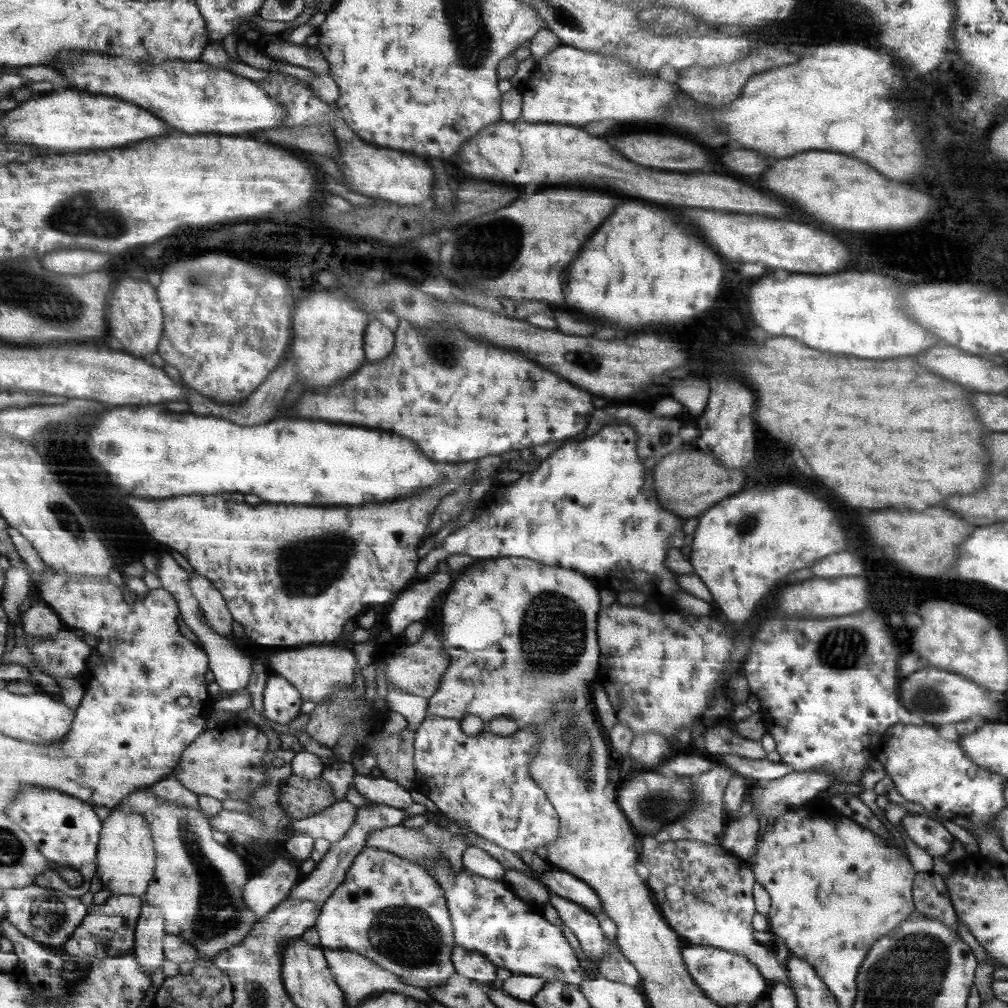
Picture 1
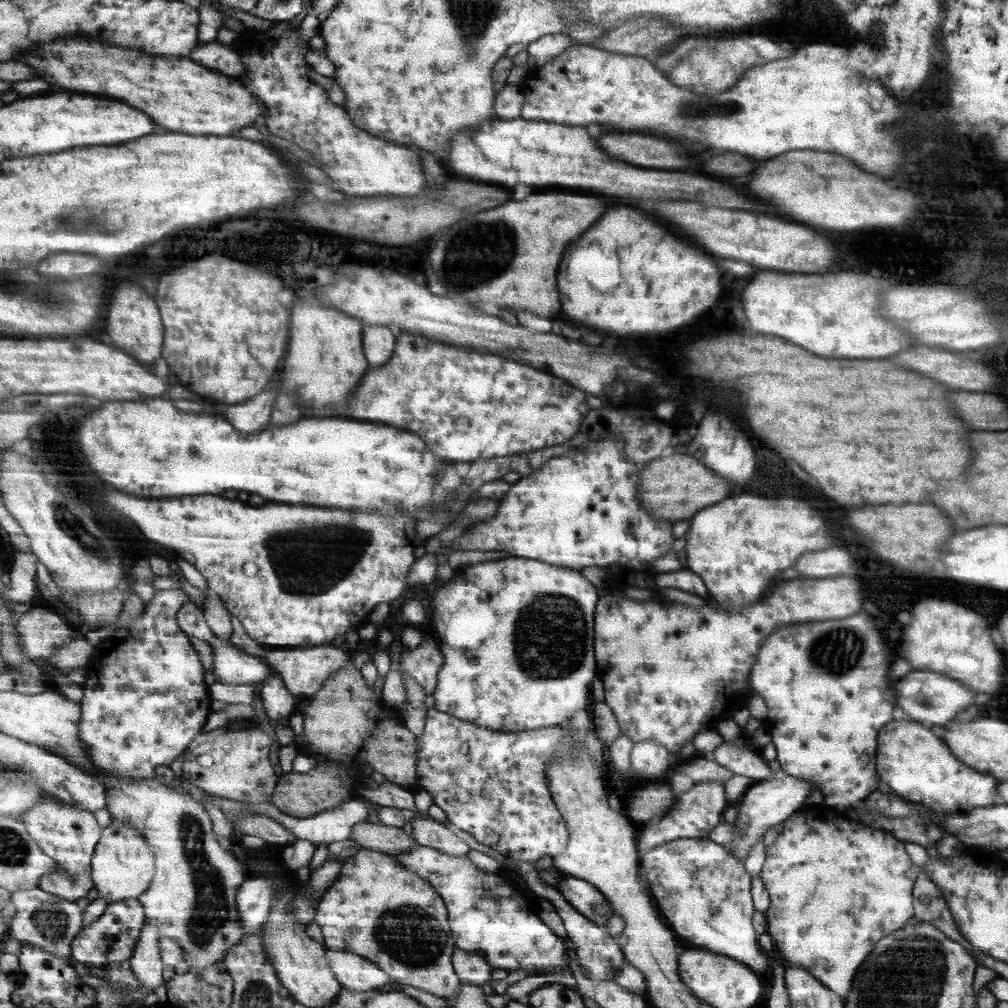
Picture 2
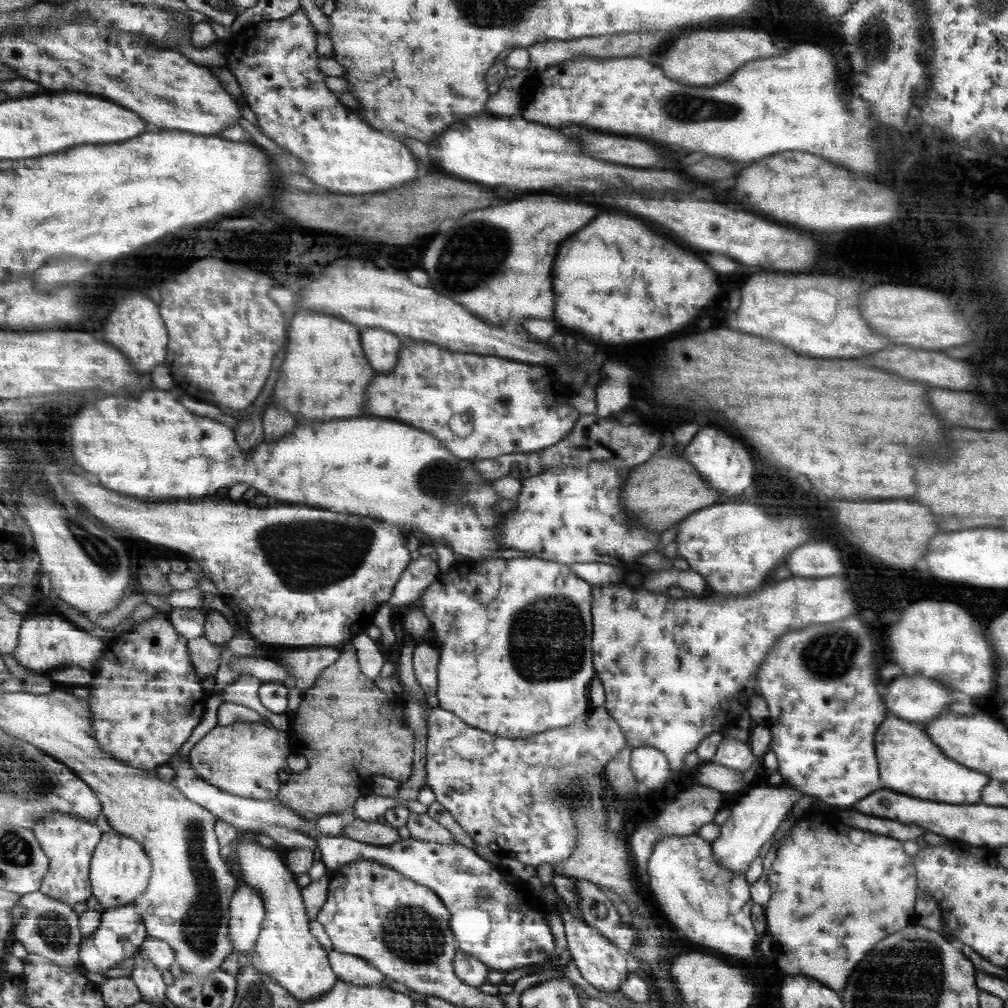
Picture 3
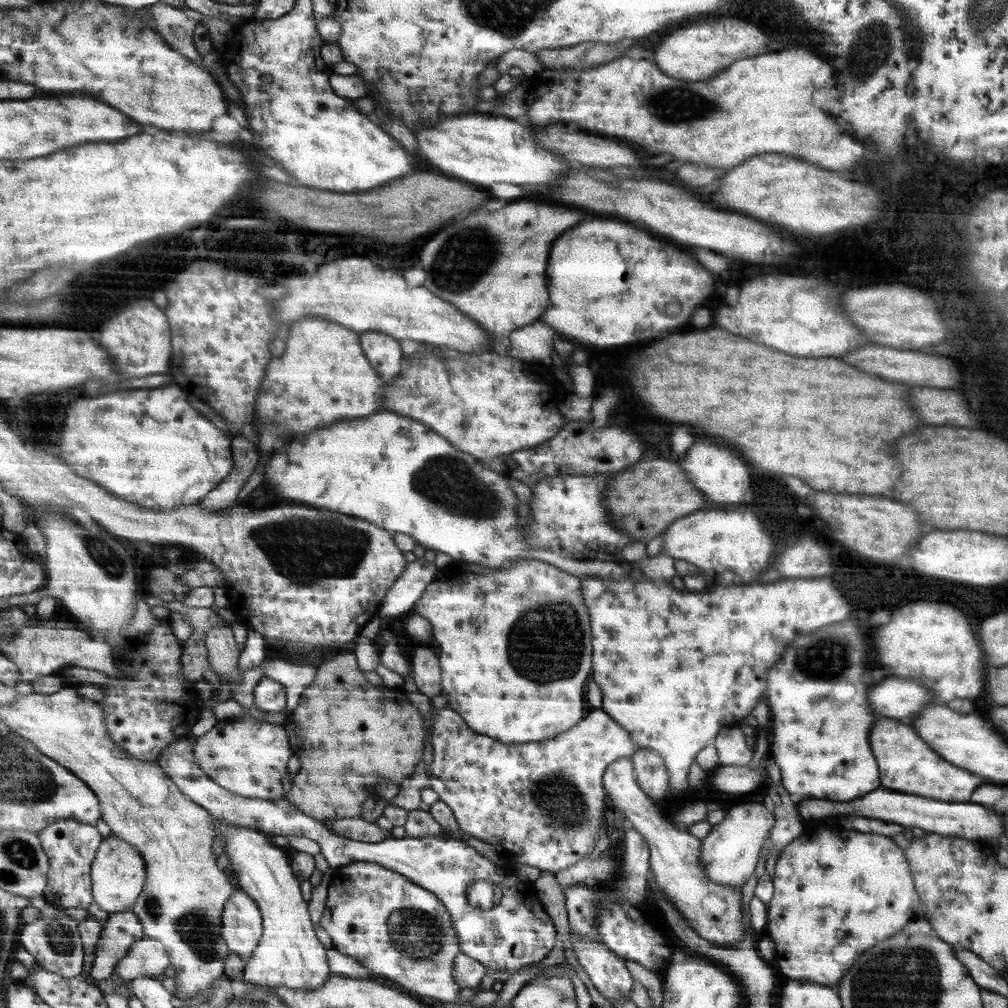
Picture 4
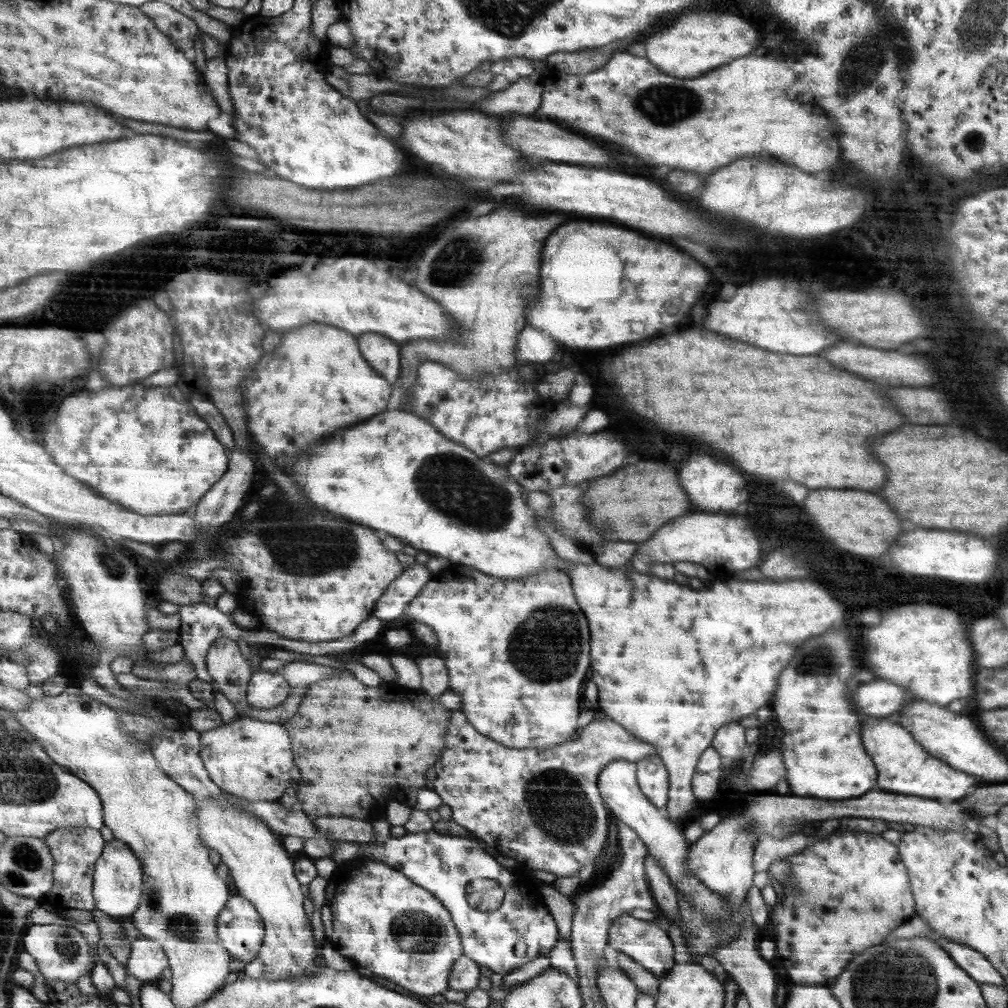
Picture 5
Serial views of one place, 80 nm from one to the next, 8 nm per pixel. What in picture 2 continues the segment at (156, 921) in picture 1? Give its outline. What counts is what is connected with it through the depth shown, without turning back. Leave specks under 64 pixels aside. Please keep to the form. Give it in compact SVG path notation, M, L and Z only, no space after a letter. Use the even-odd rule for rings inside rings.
M146 922L136 951L129 960L140 984L149 990L151 999L155 996L155 991L164 983L165 964L162 963L158 947L160 938L158 928Z

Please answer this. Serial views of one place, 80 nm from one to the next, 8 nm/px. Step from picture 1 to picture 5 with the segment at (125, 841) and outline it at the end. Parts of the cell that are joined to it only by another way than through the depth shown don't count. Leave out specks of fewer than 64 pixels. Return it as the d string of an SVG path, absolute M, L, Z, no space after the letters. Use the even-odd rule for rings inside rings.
M114 838L106 843L104 854L97 861L94 884L96 908L116 920L132 917L143 899L144 870L142 862L134 850L122 840Z

